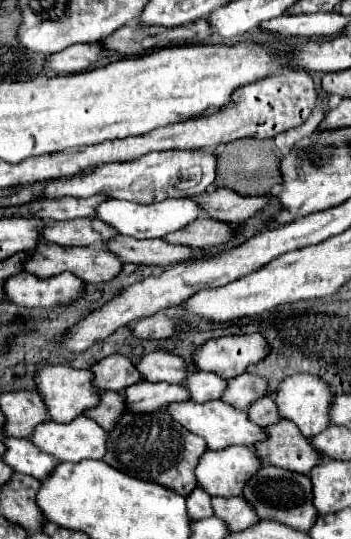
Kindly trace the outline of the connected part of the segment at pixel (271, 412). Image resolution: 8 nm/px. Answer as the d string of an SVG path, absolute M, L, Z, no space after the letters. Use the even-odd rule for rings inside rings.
M271 397L257 399L251 407L247 407L247 415L249 415L249 421L259 425L259 427L267 427L267 425L273 425L279 421L277 407L271 401Z

